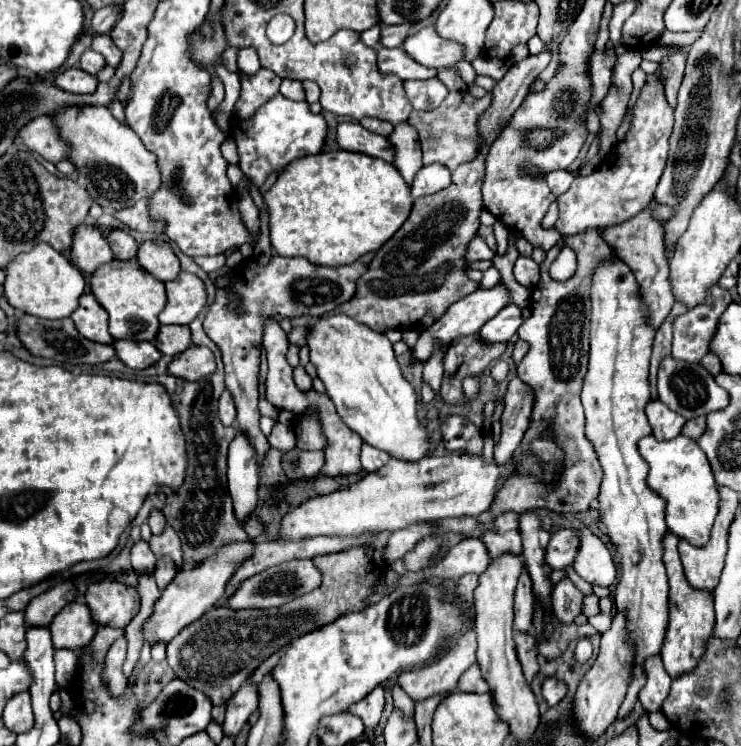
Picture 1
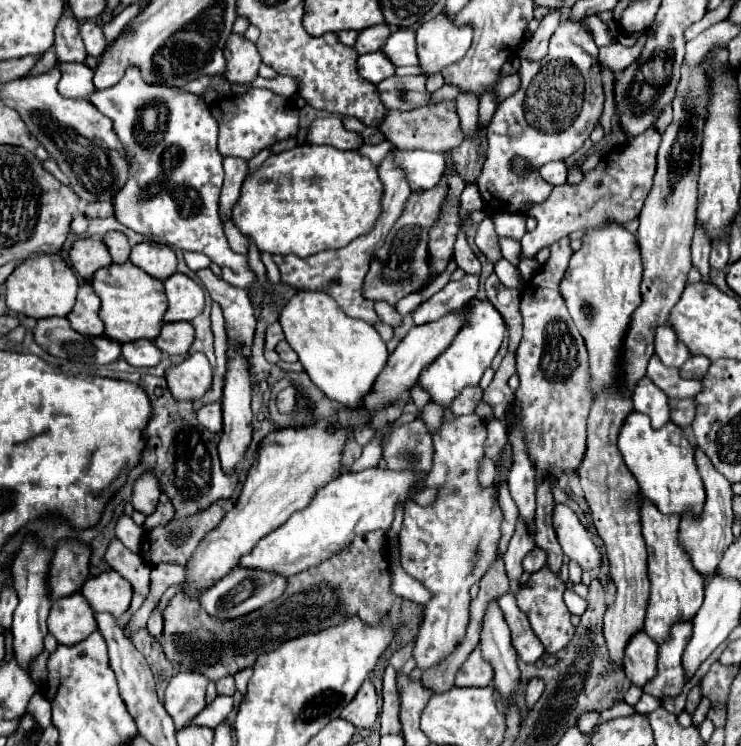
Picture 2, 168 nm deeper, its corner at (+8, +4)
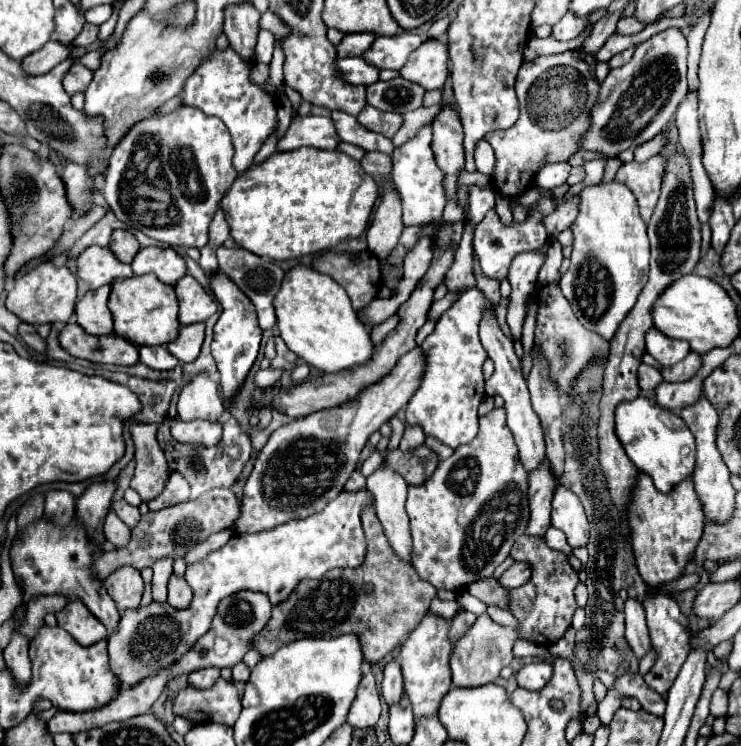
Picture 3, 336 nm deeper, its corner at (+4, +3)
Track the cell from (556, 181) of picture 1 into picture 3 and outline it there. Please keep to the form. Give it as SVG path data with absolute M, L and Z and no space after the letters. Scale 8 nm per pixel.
M556 163L556 165L546 165L538 175L536 175L536 183L540 187L558 187L562 183L566 183L570 175L570 165L568 163Z

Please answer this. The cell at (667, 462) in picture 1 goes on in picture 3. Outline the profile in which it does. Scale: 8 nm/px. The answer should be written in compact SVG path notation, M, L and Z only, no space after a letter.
M636 397L634 401L624 401L616 407L616 435L628 459L640 473L646 473L654 481L654 487L660 493L670 493L678 483L692 477L696 467L696 445L680 415L658 405L650 405L644 397Z

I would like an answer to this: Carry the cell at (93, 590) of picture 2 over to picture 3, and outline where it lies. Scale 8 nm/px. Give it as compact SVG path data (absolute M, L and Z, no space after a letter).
M120 569L120 571L112 573L112 577L108 577L102 585L108 591L108 595L114 599L118 611L136 609L140 605L140 597L144 591L140 571Z

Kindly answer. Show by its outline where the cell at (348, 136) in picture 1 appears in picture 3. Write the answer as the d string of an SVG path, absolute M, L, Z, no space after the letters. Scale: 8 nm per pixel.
M298 117L290 123L288 133L278 141L278 151L292 151L298 147L336 149L340 137L330 117Z

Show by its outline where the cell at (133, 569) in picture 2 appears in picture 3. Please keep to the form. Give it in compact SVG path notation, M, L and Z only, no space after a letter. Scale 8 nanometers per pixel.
M112 511L106 517L106 525L104 525L104 535L106 539L116 547L126 547L130 541L130 529L124 525L124 521L120 521Z

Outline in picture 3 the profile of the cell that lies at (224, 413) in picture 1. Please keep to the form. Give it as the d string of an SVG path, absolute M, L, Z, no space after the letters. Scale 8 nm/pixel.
M194 419L194 421L176 421L172 425L172 437L176 441L188 441L188 443L198 443L198 445L216 445L222 437L222 423L218 421L204 421L204 419Z

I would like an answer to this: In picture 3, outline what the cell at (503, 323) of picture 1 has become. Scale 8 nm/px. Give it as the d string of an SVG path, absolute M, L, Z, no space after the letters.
M468 289L440 319L436 329L424 339L422 349L428 365L420 389L406 405L406 423L420 425L426 435L434 435L448 447L458 447L472 441L478 433L478 405L484 399L482 365L488 359L480 343L478 329L482 317L494 305L478 289Z

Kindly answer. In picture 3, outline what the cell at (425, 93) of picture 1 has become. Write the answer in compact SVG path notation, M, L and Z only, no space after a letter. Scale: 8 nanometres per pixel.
M396 77L390 81L376 81L366 87L368 105L380 111L394 111L394 113L408 113L422 107L426 89L414 81Z

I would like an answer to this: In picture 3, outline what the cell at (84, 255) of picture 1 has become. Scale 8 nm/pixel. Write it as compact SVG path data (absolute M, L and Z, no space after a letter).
M92 245L84 249L78 259L78 277L88 283L90 289L110 285L116 277L132 277L132 267L126 263L120 263L116 255L110 251L110 247Z

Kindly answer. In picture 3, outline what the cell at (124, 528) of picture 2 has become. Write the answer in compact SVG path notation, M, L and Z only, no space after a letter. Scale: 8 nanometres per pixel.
M126 501L114 503L114 505L112 505L112 511L114 511L130 529L134 529L134 527L138 525L138 521L140 521L140 511L138 511L138 507L128 505Z

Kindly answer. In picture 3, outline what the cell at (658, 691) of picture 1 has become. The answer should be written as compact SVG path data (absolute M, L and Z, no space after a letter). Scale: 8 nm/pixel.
M628 599L624 613L626 613L626 641L632 649L632 653L638 659L642 659L652 649L648 625L646 625L646 617L644 617L644 607L642 607L642 603Z

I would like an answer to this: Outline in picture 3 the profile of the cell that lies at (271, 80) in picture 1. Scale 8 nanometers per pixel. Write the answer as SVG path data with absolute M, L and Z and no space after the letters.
M250 3L234 5L232 9L228 9L224 19L224 35L228 37L228 43L248 63L256 59L258 21L260 13Z

